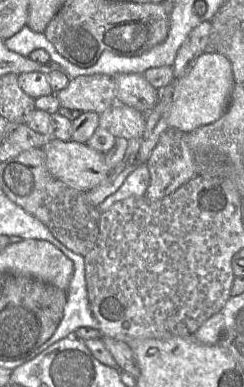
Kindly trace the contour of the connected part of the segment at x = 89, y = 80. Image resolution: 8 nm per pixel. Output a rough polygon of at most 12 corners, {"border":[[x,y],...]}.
{"border":[[108,75],[70,79],[61,107],[101,114],[116,102]]}

